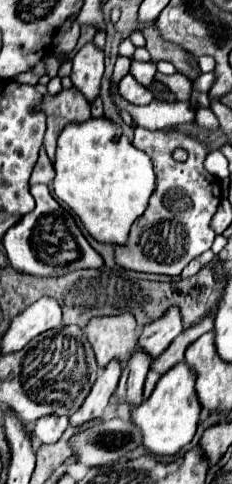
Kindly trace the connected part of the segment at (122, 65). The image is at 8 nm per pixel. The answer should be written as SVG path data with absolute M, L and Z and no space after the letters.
M119 56L117 58L117 64L115 64L115 72L113 72L113 80L119 82L127 72L129 72L129 66L131 66L131 60L127 56Z

